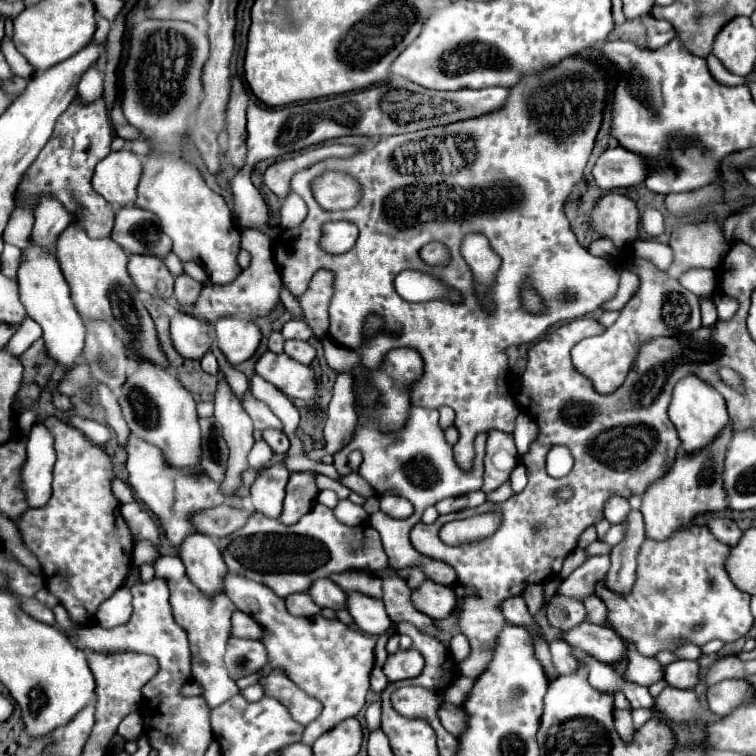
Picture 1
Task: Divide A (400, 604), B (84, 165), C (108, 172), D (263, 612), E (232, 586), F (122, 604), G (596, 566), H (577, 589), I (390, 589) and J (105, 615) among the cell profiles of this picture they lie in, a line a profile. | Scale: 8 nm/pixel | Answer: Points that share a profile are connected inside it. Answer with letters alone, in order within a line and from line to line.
A I
B
C
D E
F J
G H

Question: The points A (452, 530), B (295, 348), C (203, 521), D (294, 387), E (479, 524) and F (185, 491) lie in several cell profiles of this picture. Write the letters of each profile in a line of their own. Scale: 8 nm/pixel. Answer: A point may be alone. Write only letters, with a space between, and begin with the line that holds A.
A E
B
C
D
F

